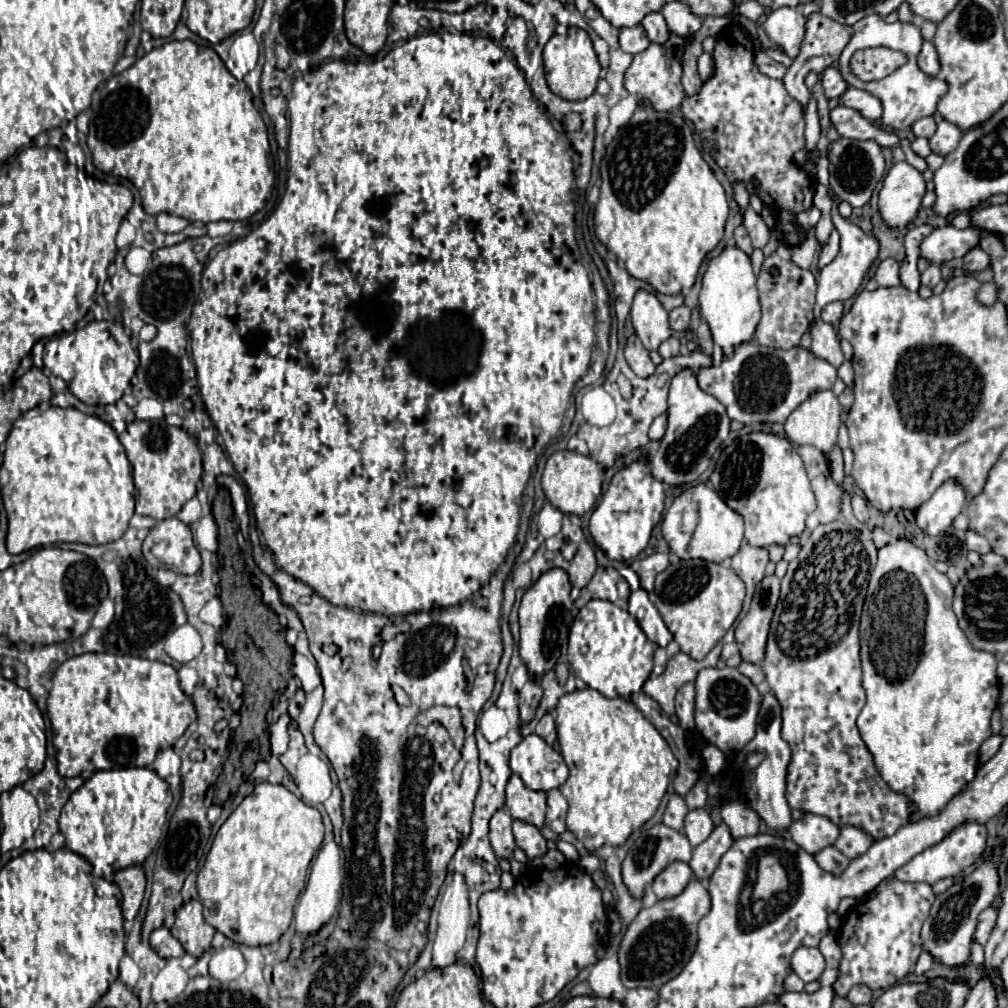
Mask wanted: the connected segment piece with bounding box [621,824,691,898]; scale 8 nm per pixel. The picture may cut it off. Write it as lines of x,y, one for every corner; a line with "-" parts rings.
657,824
649,830
641,832
641,836
635,840
635,844
627,852
627,856
623,860
623,866
621,866
623,882
629,890
629,894
633,898
643,898
645,892
647,892
647,886
655,880
655,876
675,860
679,860
679,862
689,862
691,860
691,844
689,844
685,834
673,830
665,824

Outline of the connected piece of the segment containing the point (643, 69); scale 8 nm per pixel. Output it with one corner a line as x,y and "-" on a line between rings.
671,34
665,44
649,44
647,50
633,56
633,64
625,74
625,90
635,96
639,104
649,102
655,112
673,112
679,110
679,104
685,96
681,86
681,56
685,50
685,40

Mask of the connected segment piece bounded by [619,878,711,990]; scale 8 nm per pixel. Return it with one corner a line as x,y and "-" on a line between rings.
697,878
675,898
659,900
651,908
643,908
629,924
619,946
621,982
625,988
661,988
667,980
677,976
689,962
697,944
697,922
709,912
709,892

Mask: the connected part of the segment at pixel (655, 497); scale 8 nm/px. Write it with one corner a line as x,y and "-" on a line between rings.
635,462
623,470
619,470
607,492
603,494
599,506
593,510
589,520
589,532
595,544
611,558
611,560
631,560
637,558
645,546
649,544
651,532
661,520
663,514
663,486
651,476
651,470
645,462

